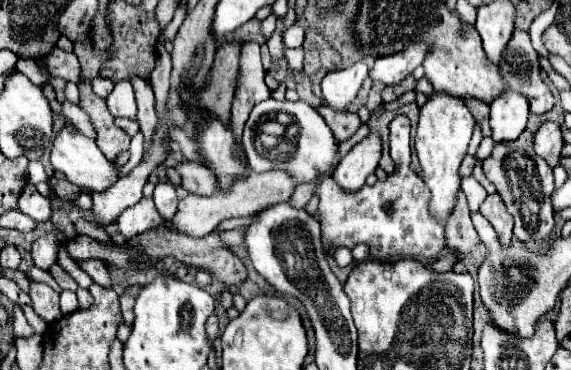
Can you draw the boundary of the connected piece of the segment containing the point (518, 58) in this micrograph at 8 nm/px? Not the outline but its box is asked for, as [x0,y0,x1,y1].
[501,30,555,114]

